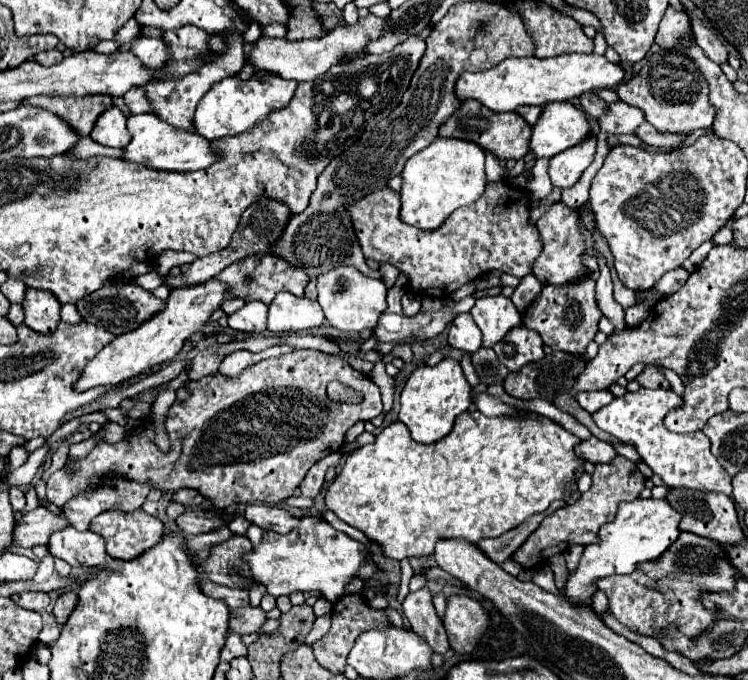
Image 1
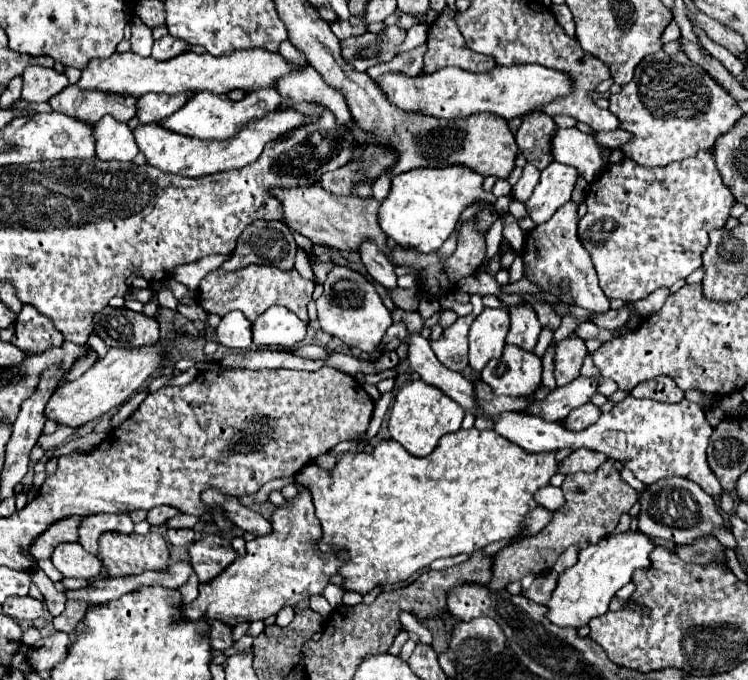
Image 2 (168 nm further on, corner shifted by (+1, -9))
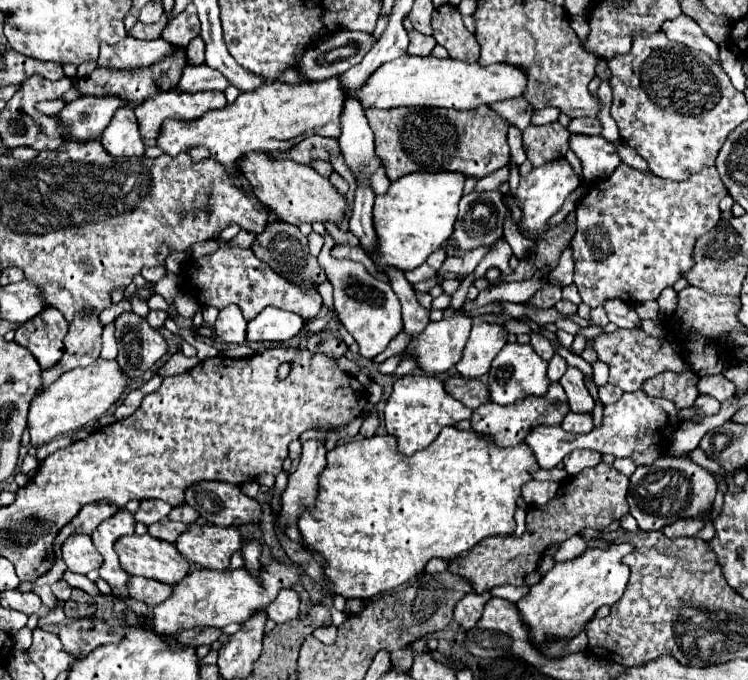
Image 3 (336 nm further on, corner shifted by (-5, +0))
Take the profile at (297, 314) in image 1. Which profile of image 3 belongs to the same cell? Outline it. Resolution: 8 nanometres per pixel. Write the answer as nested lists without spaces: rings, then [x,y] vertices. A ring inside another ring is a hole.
[[[267,306],[247,326],[247,342],[285,342],[297,336],[305,320],[295,312]]]

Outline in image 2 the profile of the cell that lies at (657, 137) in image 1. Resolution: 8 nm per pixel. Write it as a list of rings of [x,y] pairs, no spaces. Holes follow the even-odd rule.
[[[615,129],[615,131],[593,131],[593,139],[603,145],[603,147],[621,147],[623,143],[627,143],[631,139],[631,135],[627,131],[621,131],[621,129]]]

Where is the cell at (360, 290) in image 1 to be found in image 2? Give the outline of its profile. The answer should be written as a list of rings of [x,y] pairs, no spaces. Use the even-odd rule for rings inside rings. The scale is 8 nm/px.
[[[337,265],[329,271],[323,287],[323,295],[317,299],[321,329],[333,337],[339,337],[349,347],[357,347],[363,353],[375,353],[383,341],[385,331],[393,323],[391,313],[383,305],[375,287],[363,275]]]

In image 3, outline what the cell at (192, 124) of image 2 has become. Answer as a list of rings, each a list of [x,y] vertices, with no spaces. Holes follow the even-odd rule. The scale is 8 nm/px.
[[[167,90],[159,96],[147,98],[145,104],[135,108],[139,132],[145,138],[155,138],[165,118],[175,120],[199,120],[211,110],[221,110],[227,106],[227,98],[223,92],[175,92]]]

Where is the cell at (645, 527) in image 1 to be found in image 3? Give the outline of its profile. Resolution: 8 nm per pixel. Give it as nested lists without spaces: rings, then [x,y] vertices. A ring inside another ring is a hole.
[[[607,544],[607,548],[589,548],[579,558],[557,562],[537,584],[531,586],[529,594],[517,602],[523,622],[533,630],[533,642],[541,644],[551,636],[573,638],[601,606],[611,606],[619,600],[629,580],[629,568],[621,562],[623,556],[635,552],[633,544]]]

